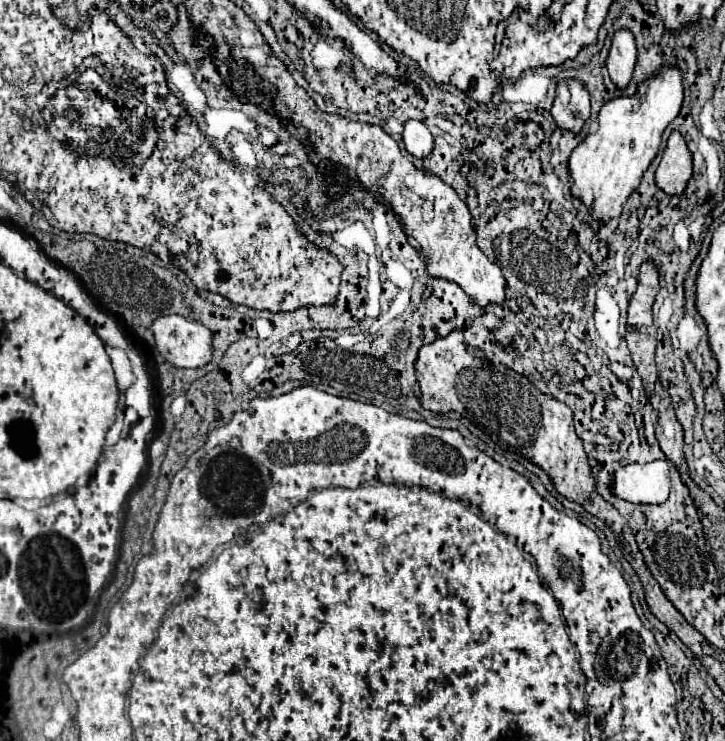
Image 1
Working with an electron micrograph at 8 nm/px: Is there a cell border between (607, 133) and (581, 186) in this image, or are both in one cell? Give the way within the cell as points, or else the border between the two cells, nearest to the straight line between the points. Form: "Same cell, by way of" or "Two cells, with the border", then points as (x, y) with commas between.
Same cell, by way of (597, 160)

